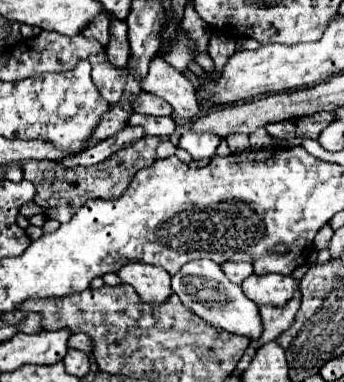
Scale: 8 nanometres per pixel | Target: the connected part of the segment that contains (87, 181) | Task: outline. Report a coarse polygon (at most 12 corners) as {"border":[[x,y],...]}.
{"border":[[145,136],[95,166],[25,162],[47,218],[69,222],[91,198],[113,200],[155,162]]}

